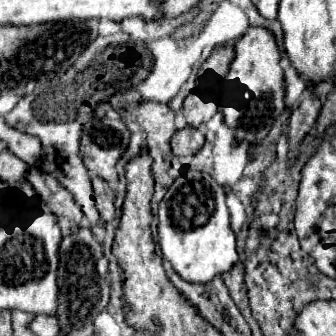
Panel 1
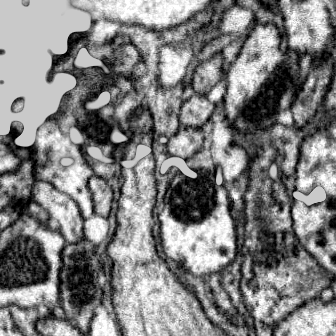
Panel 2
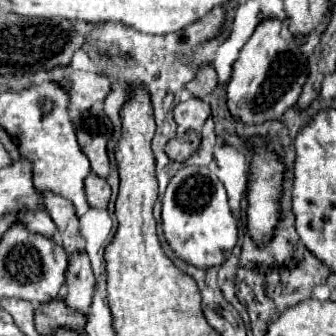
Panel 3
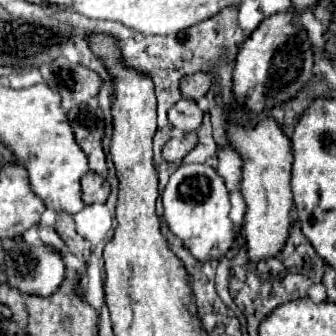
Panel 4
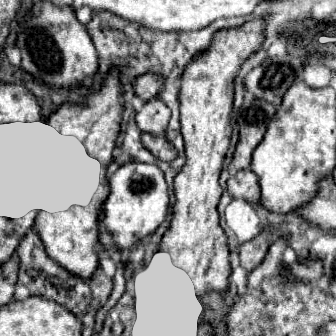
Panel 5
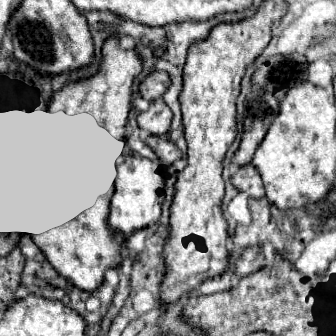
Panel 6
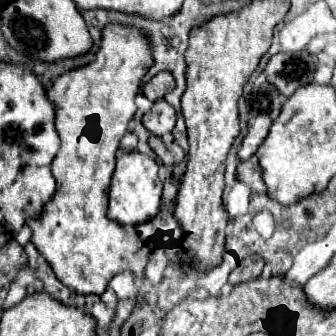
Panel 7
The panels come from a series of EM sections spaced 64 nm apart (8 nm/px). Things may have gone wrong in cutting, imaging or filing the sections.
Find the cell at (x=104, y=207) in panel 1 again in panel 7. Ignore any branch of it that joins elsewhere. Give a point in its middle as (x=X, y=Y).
(x=249, y=171)

